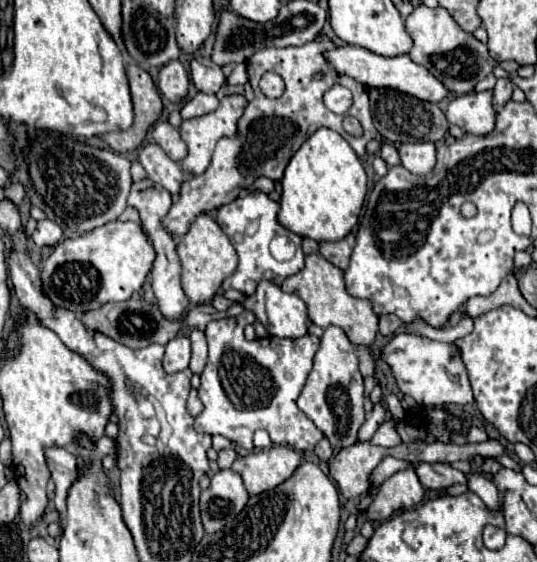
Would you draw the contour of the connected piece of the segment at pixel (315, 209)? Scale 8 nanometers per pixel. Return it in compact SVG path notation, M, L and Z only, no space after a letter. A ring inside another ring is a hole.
M316 130L286 166L278 222L316 242L342 240L358 222L368 192L366 182L366 172L350 144L334 130Z

